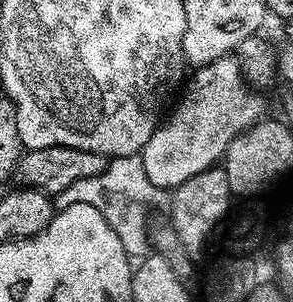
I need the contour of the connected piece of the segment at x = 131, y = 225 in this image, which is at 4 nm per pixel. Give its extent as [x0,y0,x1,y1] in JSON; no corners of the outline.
[56,157,158,260]

